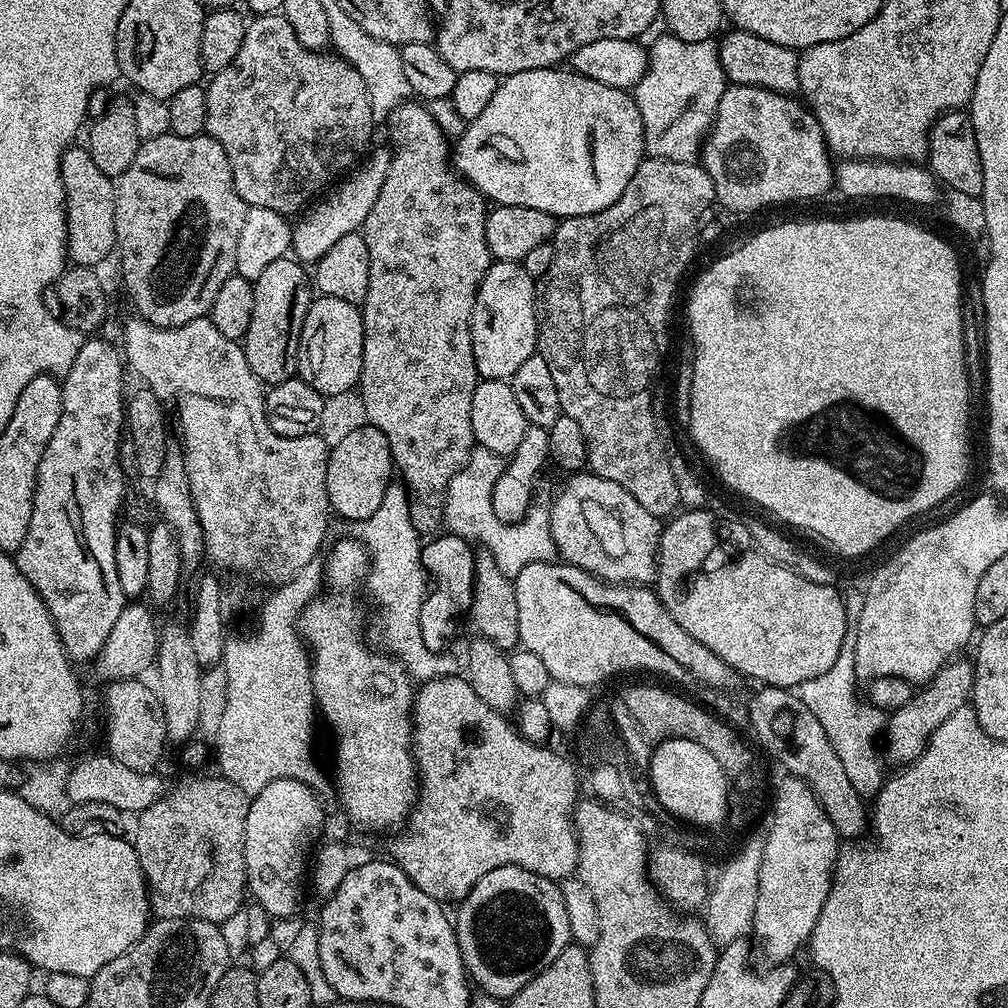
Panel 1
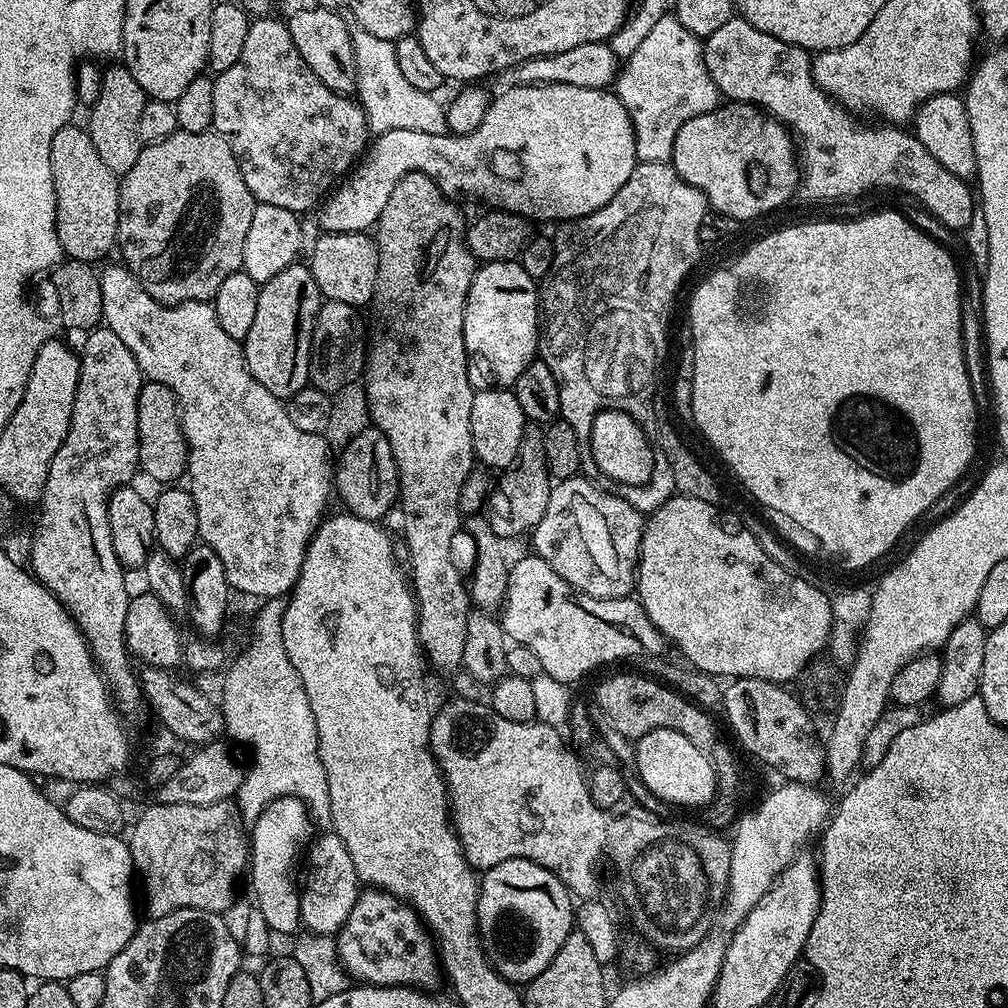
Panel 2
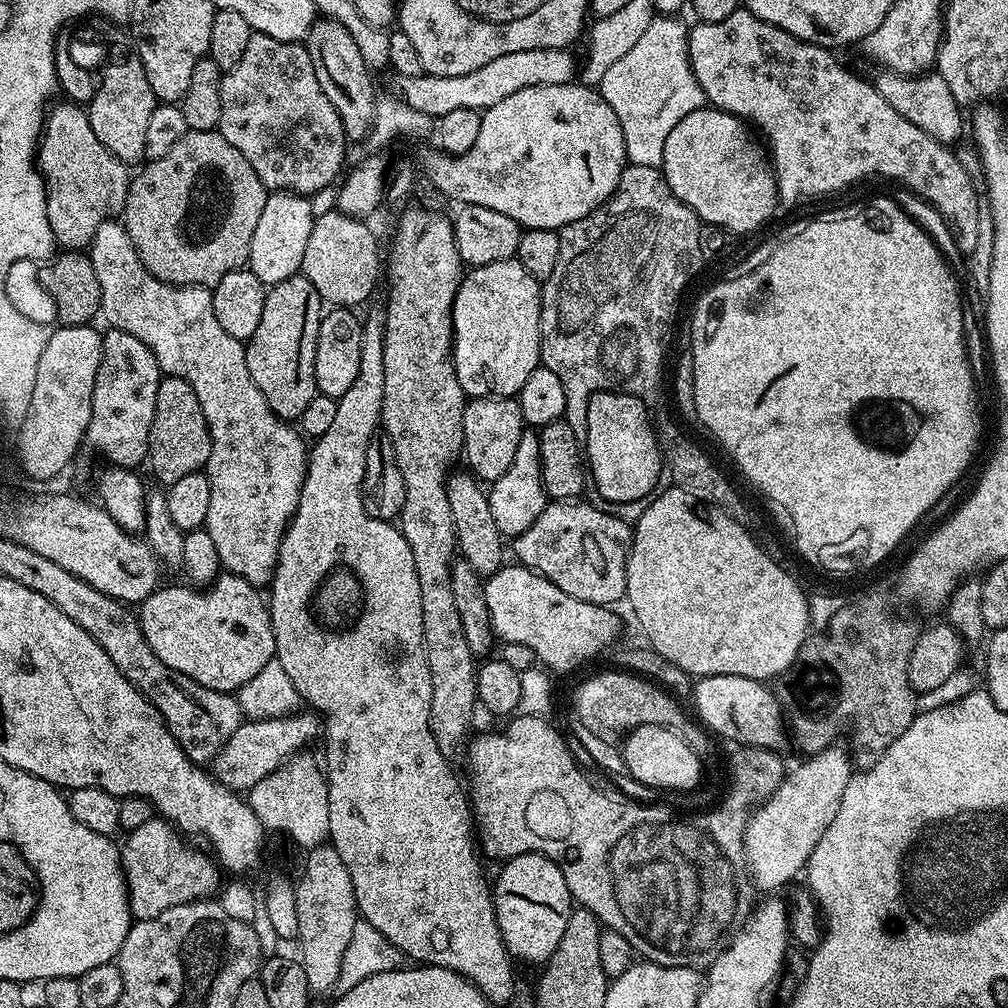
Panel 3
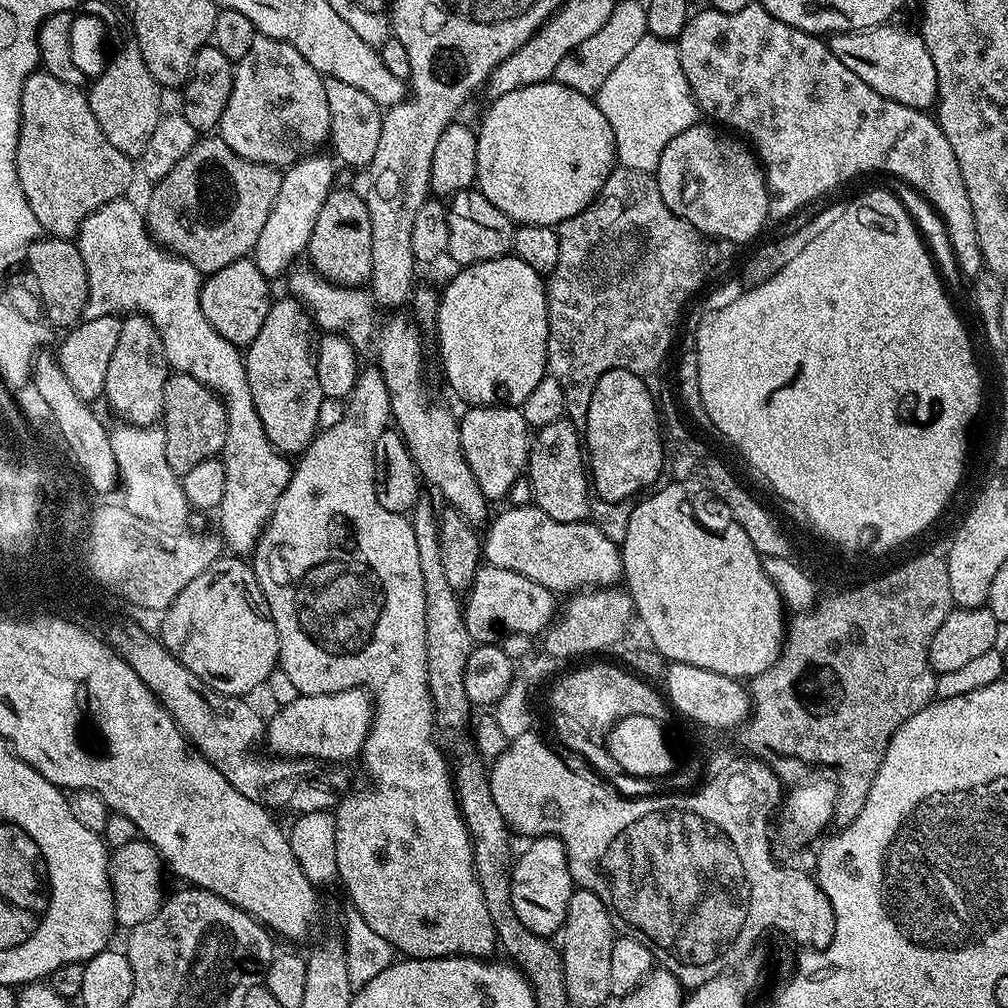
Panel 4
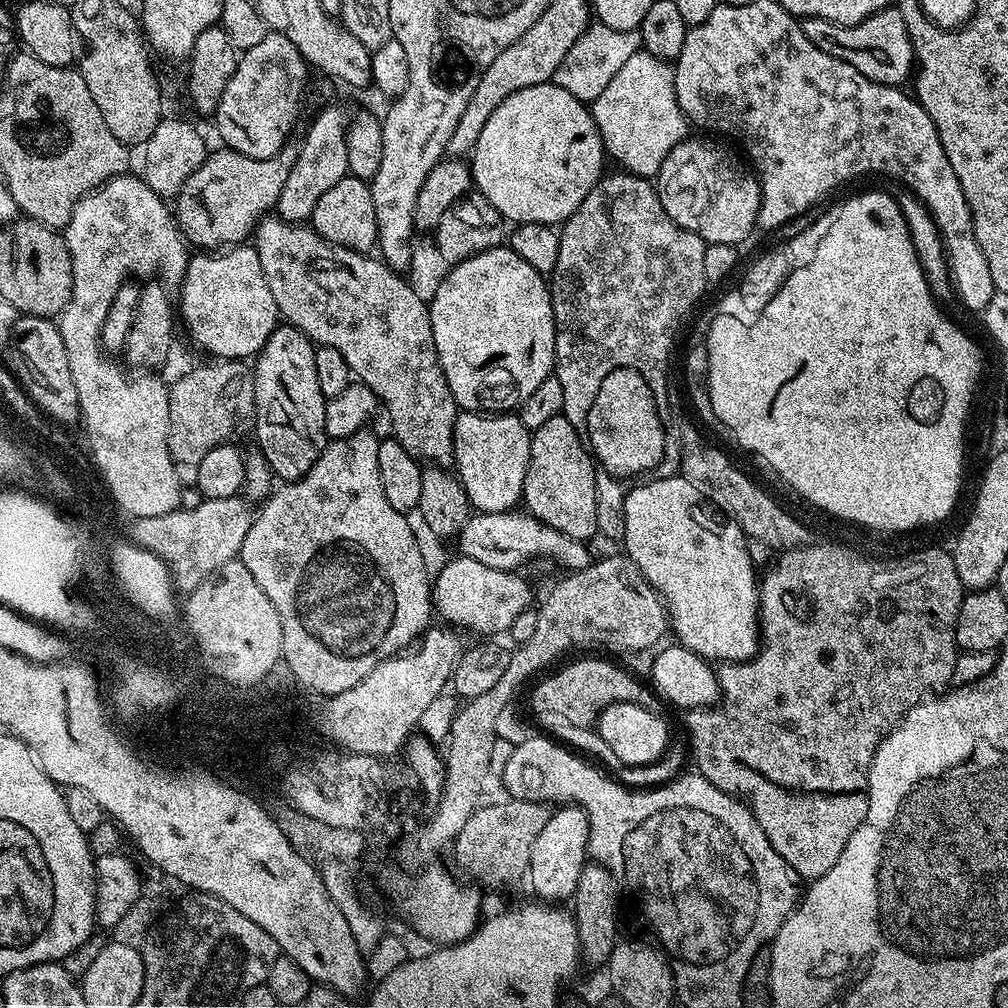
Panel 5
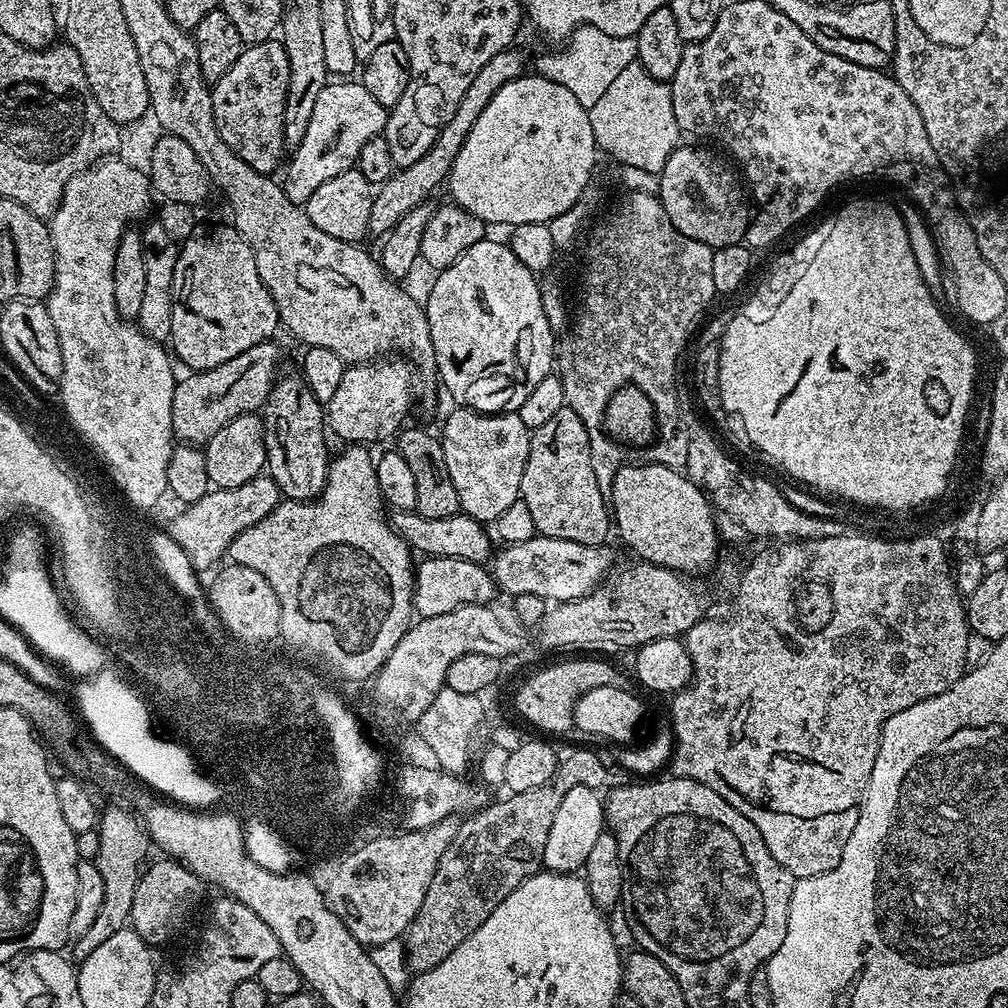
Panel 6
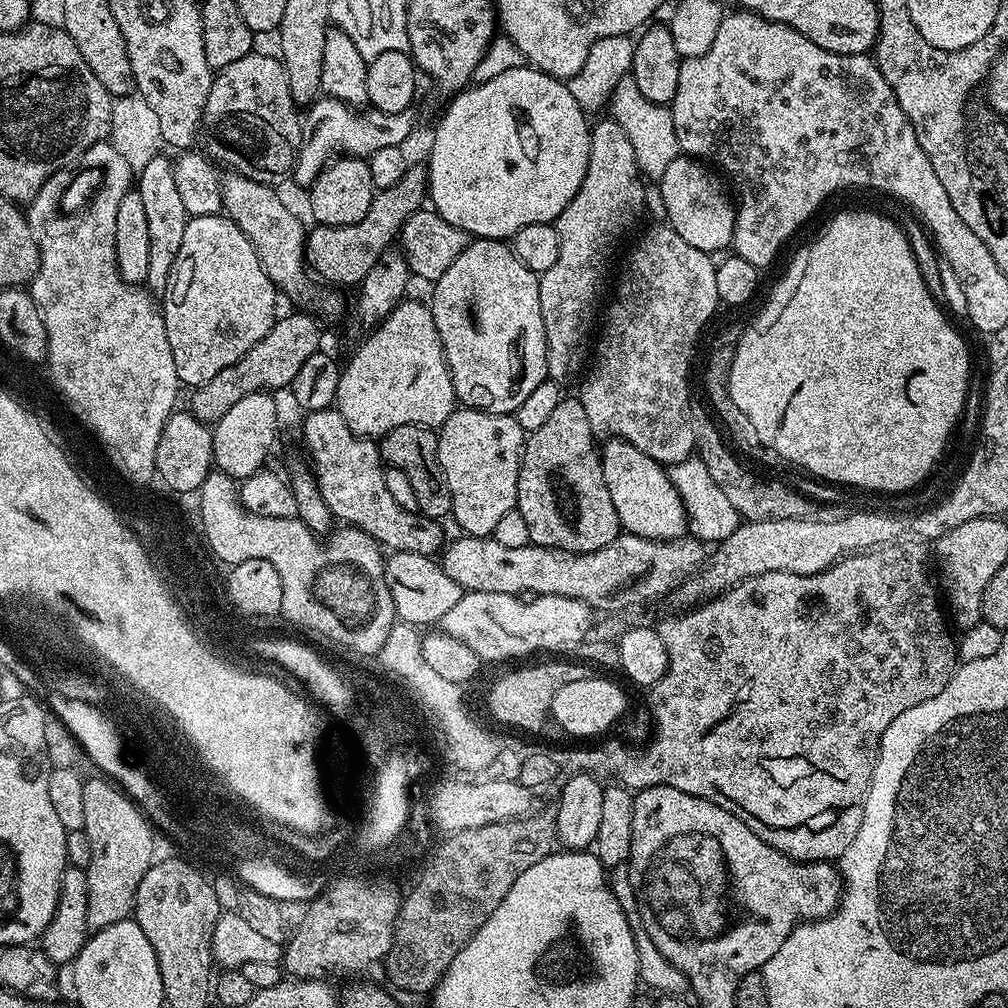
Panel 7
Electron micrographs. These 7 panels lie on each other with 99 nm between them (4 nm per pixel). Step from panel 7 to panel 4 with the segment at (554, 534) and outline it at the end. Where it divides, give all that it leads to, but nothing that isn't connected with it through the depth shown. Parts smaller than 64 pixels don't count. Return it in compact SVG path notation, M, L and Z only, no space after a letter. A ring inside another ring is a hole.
M561 418L550 422L550 426L542 426L541 428L535 429L534 435L530 440L530 447L528 449L528 467L526 469L526 479L530 490L532 491L532 504L542 510L542 514L550 514L550 518L554 518L554 522L578 522L579 520L587 521L589 519L588 511L591 510L592 504L588 501L590 497L590 473L586 467L586 448L582 443L582 432L581 429L575 428L571 420L567 418Z

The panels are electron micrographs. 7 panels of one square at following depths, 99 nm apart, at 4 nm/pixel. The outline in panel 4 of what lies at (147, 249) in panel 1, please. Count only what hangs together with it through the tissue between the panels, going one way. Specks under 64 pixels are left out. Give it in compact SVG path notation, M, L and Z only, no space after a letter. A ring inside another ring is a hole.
M205 135L197 139L196 145L174 166L174 170L170 170L170 174L155 181L153 188L156 189L149 194L146 207L148 230L159 247L190 262L201 273L222 270L222 266L245 259L255 249L258 234L262 234L262 226L266 226L266 218L270 218L274 198L278 198L281 175L279 168L262 162L250 162L234 154L220 135Z

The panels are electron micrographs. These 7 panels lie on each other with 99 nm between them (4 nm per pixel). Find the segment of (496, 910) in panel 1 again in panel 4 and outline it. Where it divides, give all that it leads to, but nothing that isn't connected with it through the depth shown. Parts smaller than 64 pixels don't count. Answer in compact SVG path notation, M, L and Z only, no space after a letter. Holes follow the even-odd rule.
M541 836L512 865L510 902L514 902L514 914L536 936L552 938L564 927L566 910L574 891L572 875L568 869L568 855L564 844L555 836Z

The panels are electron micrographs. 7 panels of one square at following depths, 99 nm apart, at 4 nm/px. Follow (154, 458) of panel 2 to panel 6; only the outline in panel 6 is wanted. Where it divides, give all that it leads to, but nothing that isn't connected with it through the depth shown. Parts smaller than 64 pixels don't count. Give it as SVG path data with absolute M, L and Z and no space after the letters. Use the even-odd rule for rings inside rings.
M265 342L258 346L250 346L250 350L242 350L238 358L230 358L230 362L222 362L222 366L207 368L201 372L189 371L188 377L181 379L174 390L172 399L172 434L177 441L193 446L203 446L207 444L226 422L234 422L234 418L256 414L263 409L264 403L268 400L268 395L273 384L278 379L276 367L280 364L280 348L276 342Z

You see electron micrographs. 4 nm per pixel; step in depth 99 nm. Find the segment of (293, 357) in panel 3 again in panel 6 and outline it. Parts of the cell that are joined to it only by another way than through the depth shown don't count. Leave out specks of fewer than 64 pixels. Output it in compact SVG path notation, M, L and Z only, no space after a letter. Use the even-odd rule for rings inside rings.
M281 375L273 384L268 400L264 403L262 419L268 459L266 472L280 488L281 497L284 500L305 502L315 500L326 486L330 463L325 405L320 404L318 398L314 398L303 375Z

